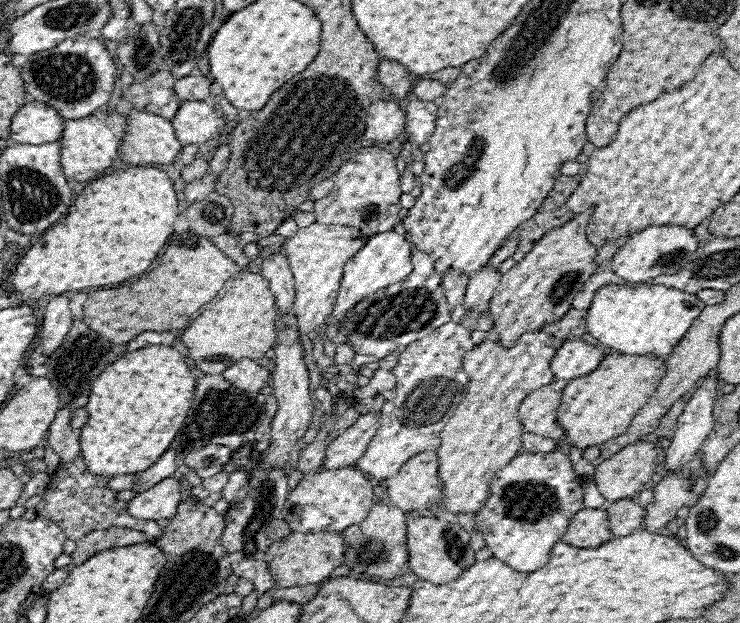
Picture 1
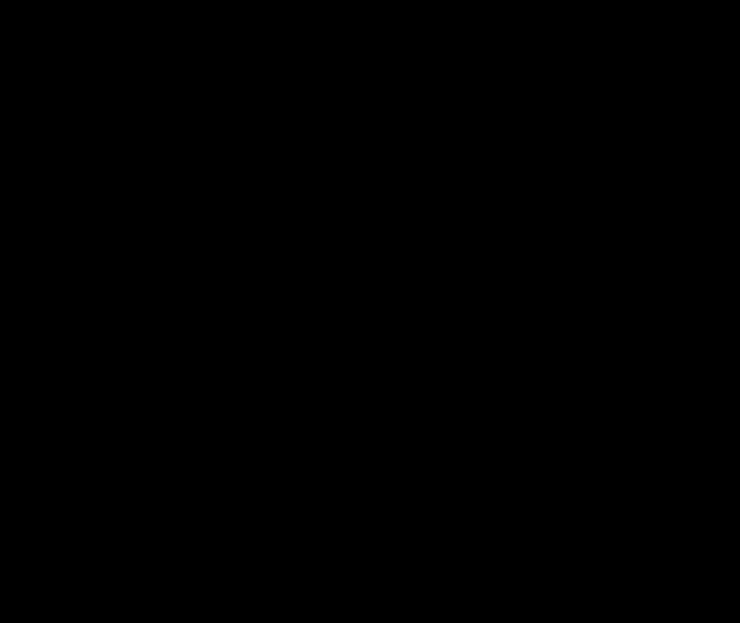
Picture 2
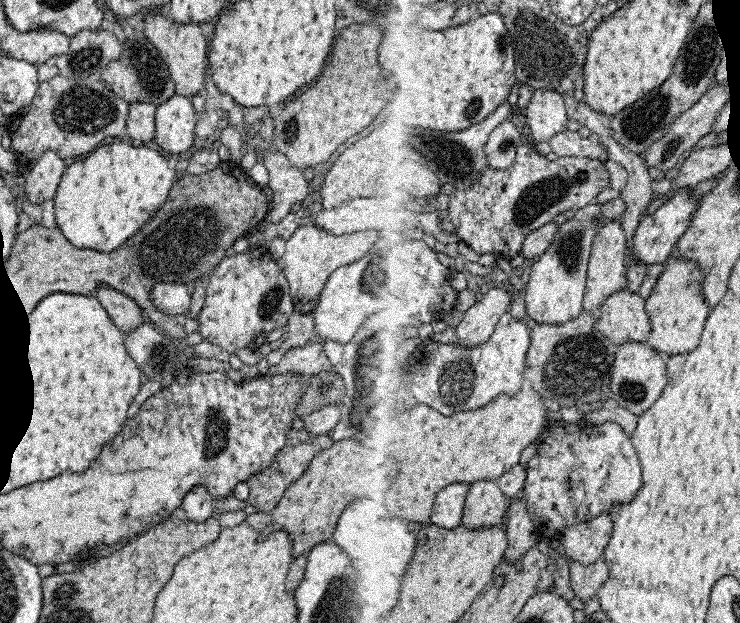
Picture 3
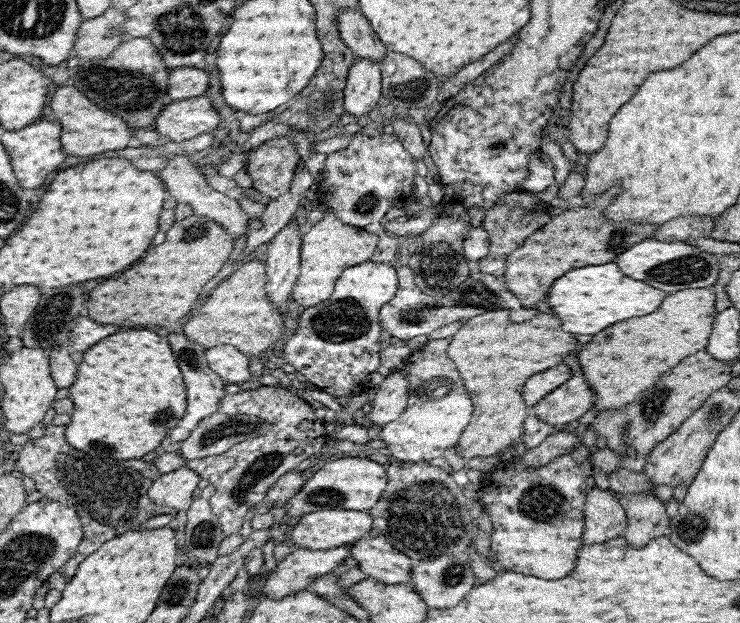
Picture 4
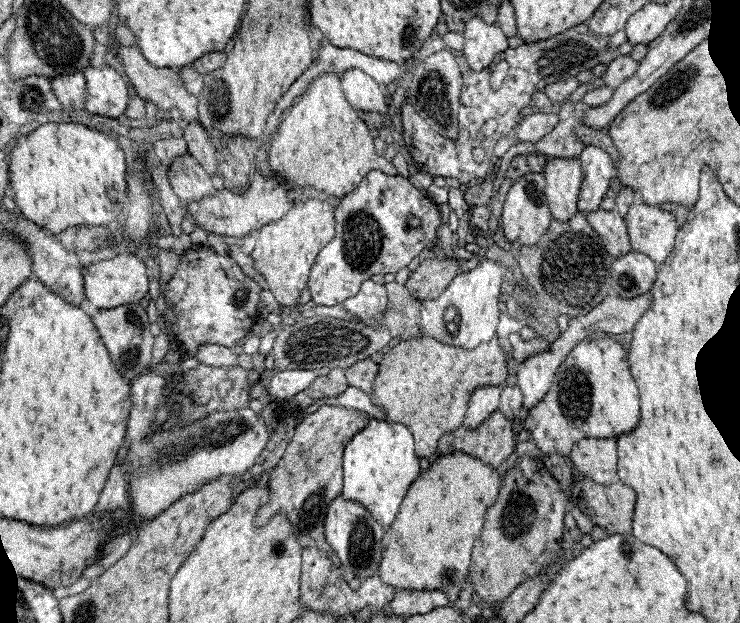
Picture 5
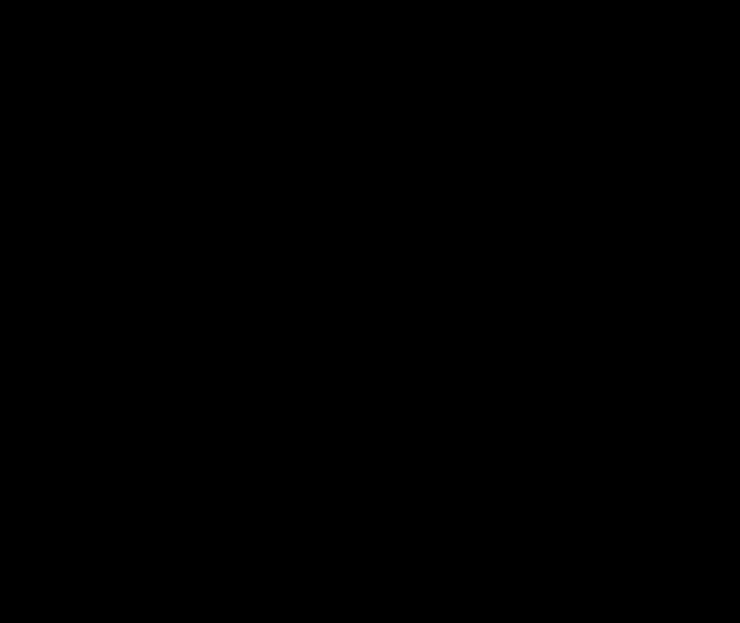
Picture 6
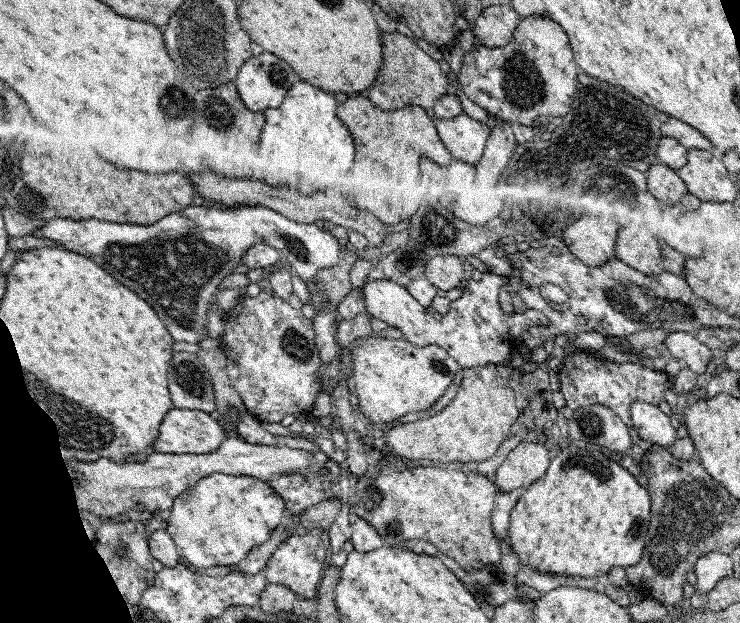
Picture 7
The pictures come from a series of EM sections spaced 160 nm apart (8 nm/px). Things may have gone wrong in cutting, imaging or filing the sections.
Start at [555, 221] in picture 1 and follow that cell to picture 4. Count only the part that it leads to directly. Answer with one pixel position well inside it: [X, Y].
[518, 215]

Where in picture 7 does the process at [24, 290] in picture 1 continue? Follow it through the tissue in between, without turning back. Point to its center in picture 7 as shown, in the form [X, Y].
[412, 621]

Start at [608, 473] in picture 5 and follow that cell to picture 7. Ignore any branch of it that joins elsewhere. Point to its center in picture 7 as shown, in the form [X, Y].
[495, 27]

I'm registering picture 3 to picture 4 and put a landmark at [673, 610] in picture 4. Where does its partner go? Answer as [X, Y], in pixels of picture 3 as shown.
[665, 617]

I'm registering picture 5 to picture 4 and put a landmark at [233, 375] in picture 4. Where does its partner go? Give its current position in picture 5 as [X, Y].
[386, 106]

